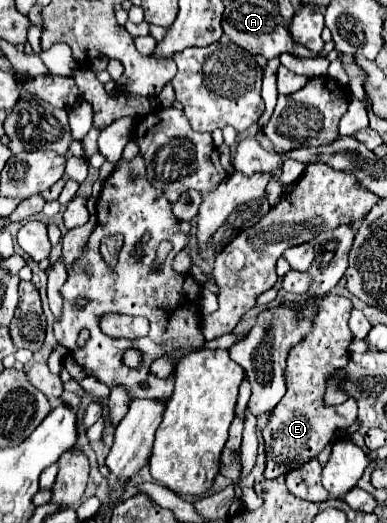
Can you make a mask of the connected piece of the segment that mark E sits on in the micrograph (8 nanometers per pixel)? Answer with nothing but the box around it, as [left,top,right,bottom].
[263,295,357,479]

